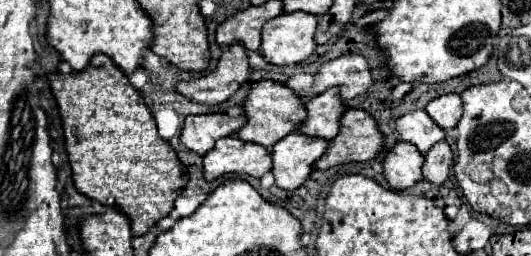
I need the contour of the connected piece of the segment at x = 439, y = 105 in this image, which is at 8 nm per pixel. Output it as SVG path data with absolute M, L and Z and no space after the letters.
M444 94L428 102L424 110L442 130L450 130L456 126L456 122L462 116L462 100L458 94Z

